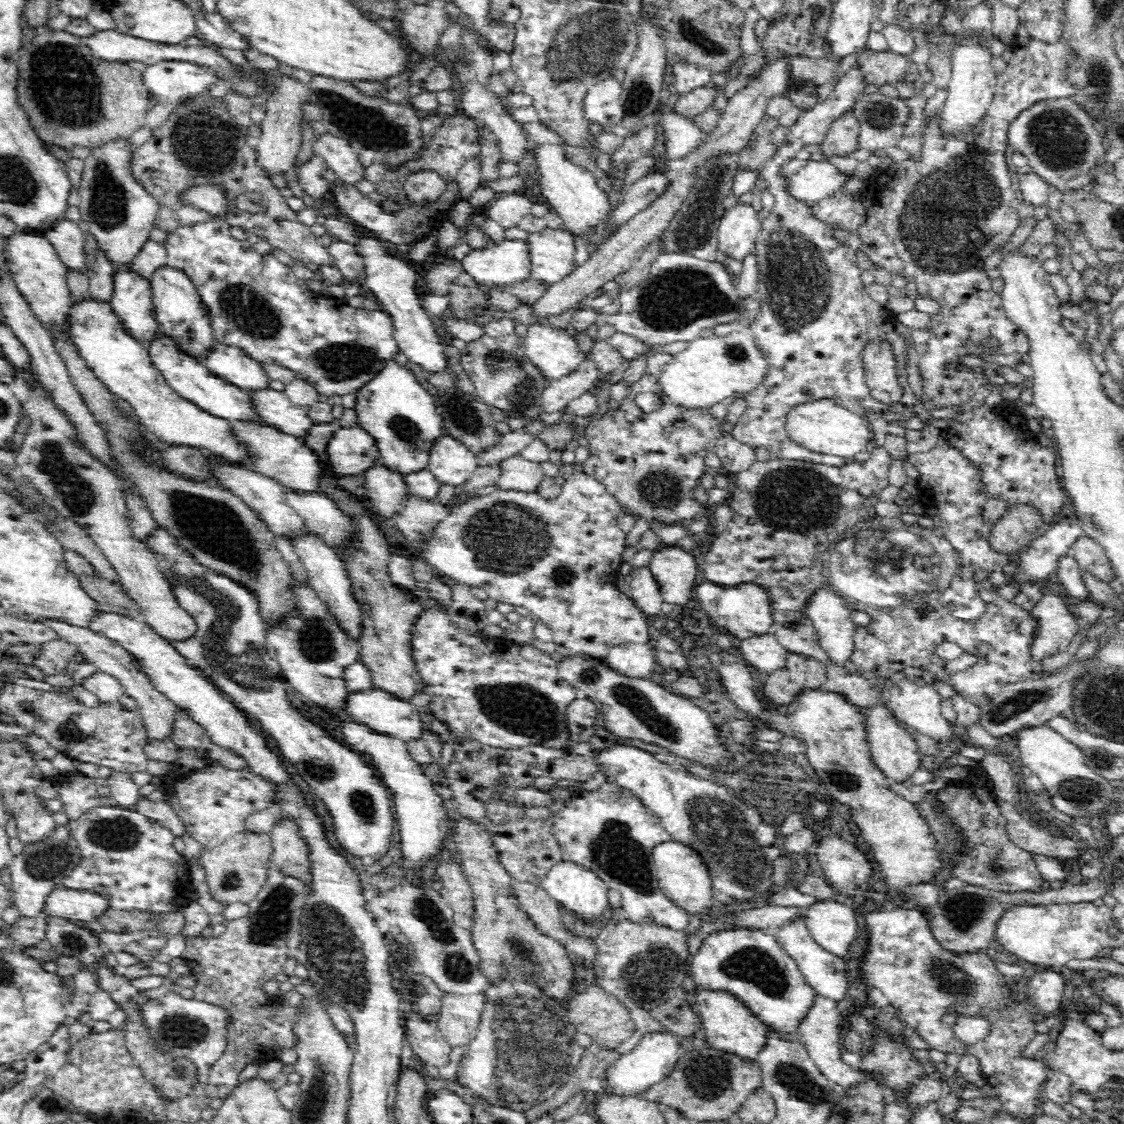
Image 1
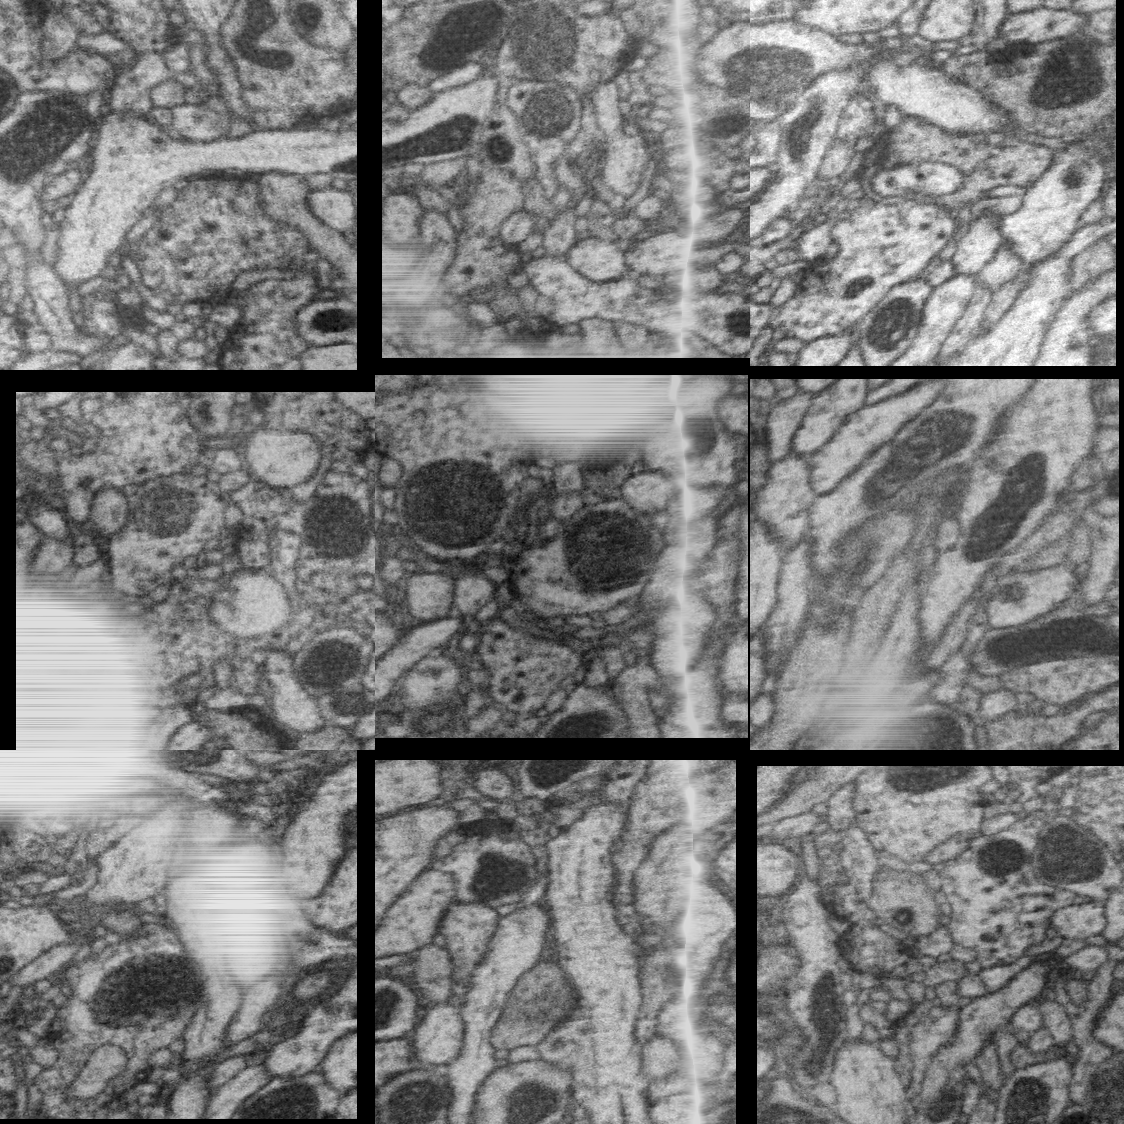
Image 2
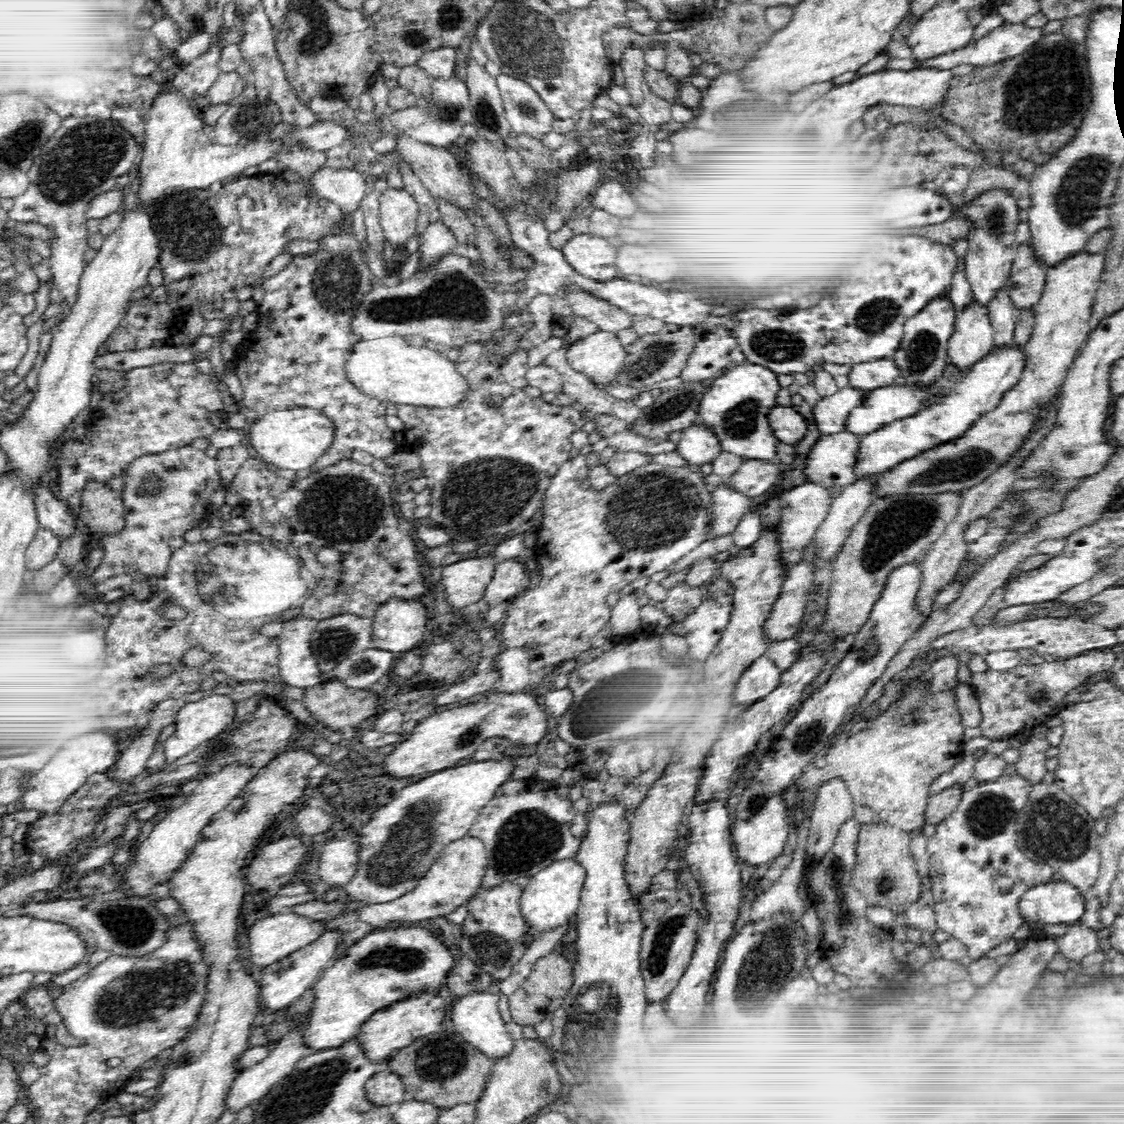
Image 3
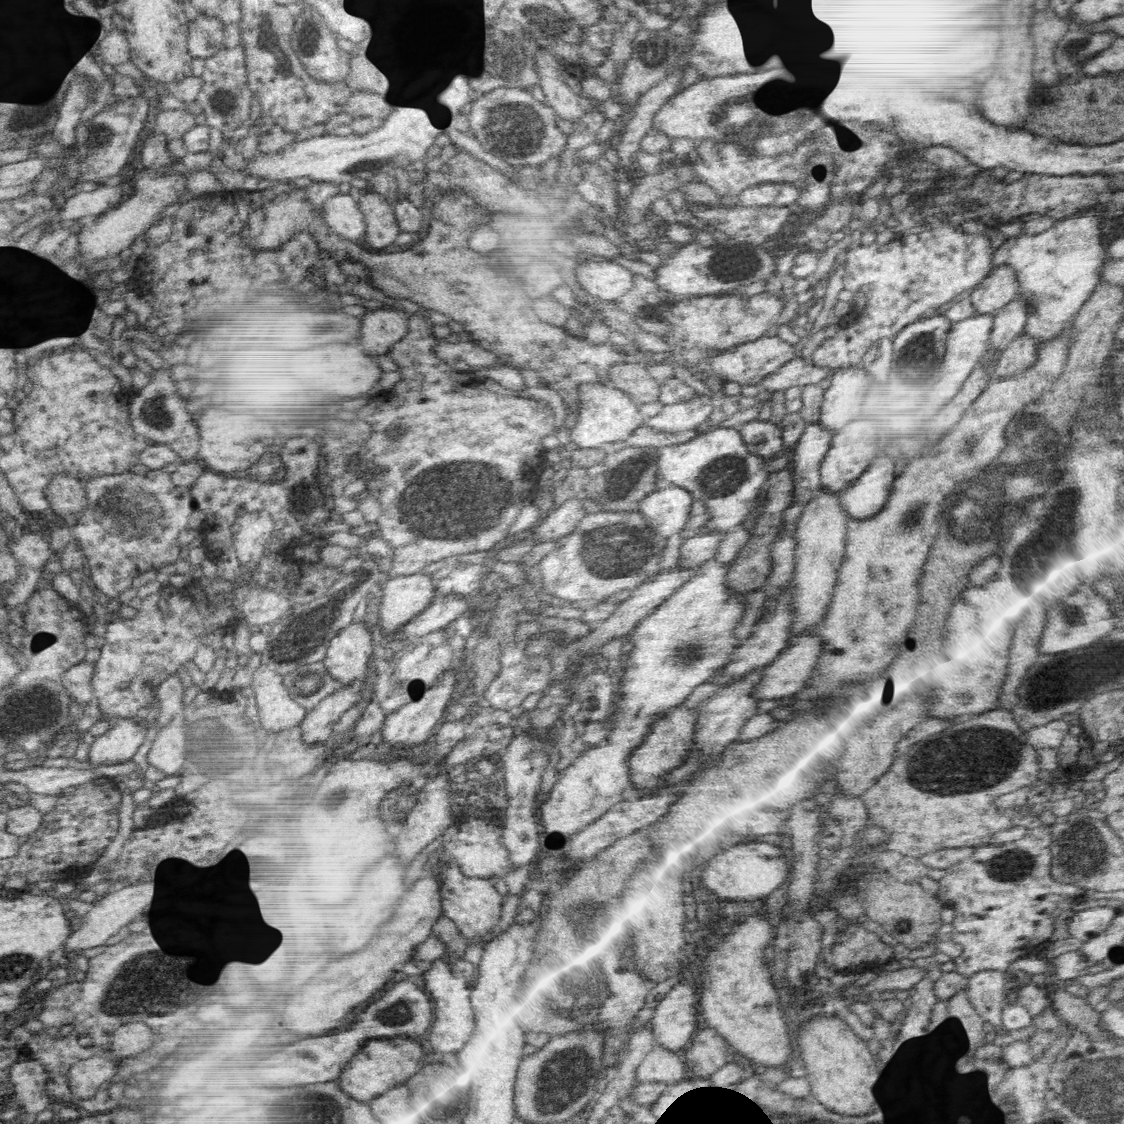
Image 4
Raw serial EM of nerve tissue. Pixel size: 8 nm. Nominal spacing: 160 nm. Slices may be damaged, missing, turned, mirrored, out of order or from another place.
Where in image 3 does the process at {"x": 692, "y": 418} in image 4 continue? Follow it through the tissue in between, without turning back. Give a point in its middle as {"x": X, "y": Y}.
{"x": 713, "y": 354}

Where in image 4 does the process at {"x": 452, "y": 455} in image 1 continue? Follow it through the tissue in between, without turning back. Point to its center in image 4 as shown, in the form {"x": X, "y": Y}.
{"x": 666, "y": 509}

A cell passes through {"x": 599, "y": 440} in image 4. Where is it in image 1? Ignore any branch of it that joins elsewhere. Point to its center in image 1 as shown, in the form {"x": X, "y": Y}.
{"x": 553, "y": 352}

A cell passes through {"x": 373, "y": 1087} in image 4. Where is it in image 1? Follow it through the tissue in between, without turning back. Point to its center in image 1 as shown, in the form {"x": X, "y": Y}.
{"x": 727, "y": 1026}

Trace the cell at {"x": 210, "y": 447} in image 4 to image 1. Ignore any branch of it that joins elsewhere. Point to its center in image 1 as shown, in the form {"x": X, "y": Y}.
{"x": 820, "y": 426}

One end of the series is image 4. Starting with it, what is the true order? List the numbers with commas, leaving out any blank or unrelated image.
4, 2, 3, 1

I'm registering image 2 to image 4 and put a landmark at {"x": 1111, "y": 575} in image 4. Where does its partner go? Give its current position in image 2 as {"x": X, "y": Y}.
{"x": 1053, "y": 558}

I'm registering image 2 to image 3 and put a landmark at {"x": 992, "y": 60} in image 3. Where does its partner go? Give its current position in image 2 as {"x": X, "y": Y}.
{"x": 1001, "y": 38}

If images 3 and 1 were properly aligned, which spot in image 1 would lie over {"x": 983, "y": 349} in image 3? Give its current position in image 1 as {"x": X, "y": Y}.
{"x": 125, "y": 335}

